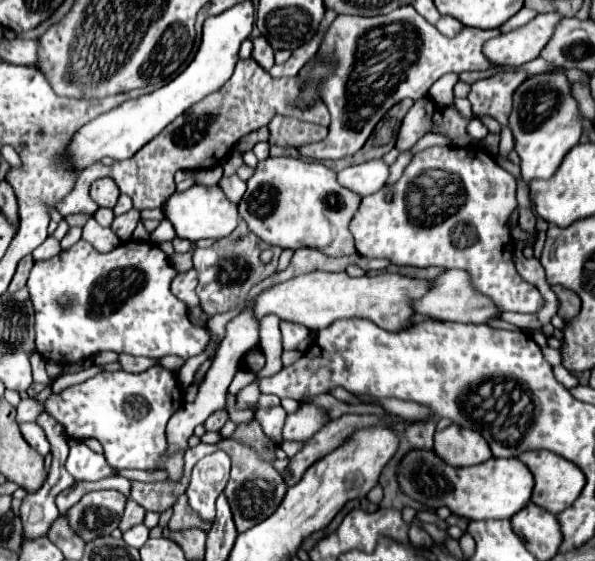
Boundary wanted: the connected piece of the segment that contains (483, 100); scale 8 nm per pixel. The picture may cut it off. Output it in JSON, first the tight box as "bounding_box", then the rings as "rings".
{"bounding_box":[468,73,528,125],"rings":[[[496,73],[488,79],[480,79],[472,83],[468,93],[468,101],[472,103],[474,115],[490,115],[500,125],[508,123],[508,115],[512,111],[512,93],[528,75],[518,73]]]}

